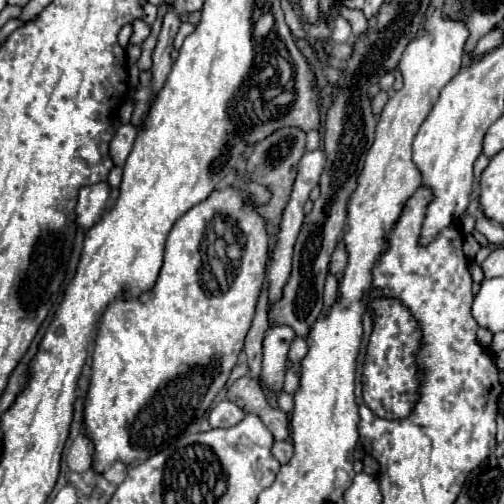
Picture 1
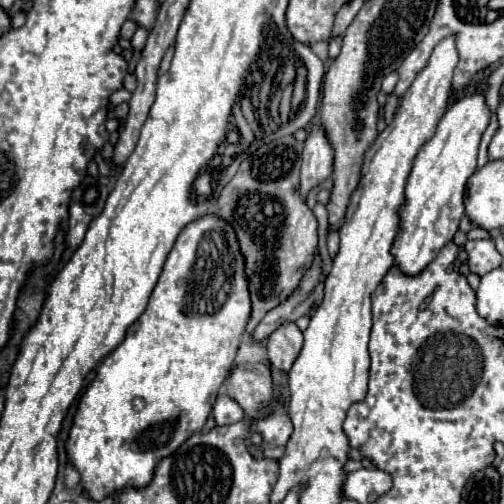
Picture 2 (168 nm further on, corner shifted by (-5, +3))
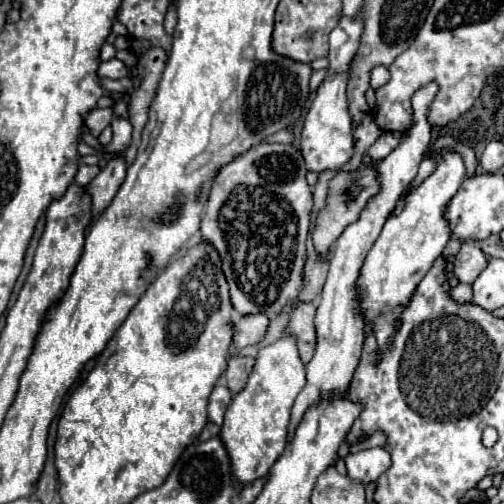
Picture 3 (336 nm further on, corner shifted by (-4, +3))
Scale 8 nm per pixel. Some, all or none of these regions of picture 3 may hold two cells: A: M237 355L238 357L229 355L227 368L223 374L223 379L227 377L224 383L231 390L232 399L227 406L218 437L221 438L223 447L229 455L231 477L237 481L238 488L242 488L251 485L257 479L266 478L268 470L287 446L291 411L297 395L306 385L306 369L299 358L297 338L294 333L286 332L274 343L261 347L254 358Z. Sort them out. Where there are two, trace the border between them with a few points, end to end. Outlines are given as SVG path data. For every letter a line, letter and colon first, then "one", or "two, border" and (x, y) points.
A: two, border (254, 358), (244, 386), (232, 394)

